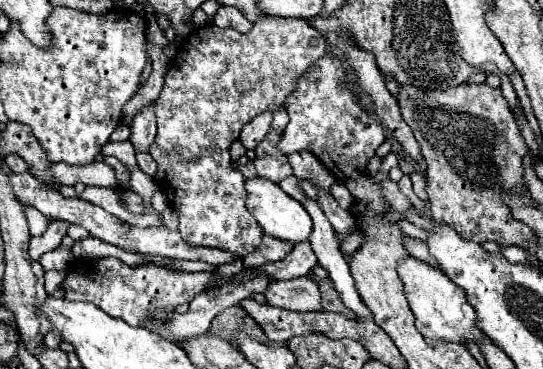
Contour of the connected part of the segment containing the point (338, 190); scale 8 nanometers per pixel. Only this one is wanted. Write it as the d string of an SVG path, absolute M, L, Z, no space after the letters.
M333 183L330 188L330 193L343 209L348 210L354 201L354 198L344 184Z

